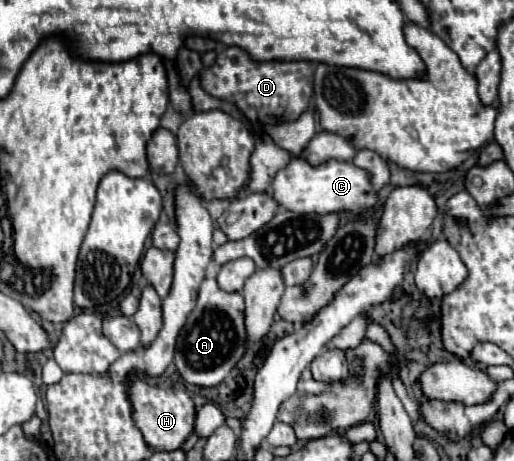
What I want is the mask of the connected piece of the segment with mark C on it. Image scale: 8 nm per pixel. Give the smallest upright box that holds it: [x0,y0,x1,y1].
[273,159,377,213]

